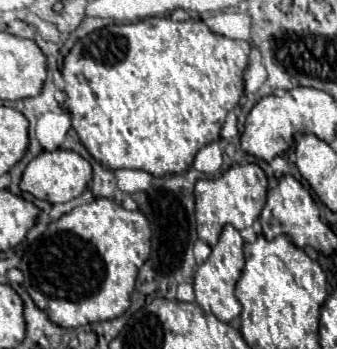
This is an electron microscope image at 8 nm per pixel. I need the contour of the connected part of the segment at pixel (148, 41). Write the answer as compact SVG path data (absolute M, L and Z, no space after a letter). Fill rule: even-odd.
M167 16L152 17L152 19L138 21L138 23L128 23L128 25L112 23L112 25L104 27L102 31L98 29L98 31L90 33L88 37L80 39L72 47L68 57L64 59L62 77L64 77L64 83L66 83L64 91L66 91L66 97L68 97L64 107L68 105L68 109L70 109L72 127L78 133L82 145L102 165L106 165L110 169L144 169L154 177L162 177L162 175L168 175L168 173L184 173L184 171L190 169L190 165L194 161L194 151L198 151L198 147L202 147L202 143L220 141L220 129L224 125L224 119L226 119L228 111L232 111L234 107L240 105L240 99L244 97L244 71L248 67L250 51L252 51L252 45L248 41L234 41L234 39L226 39L224 35L216 35L200 19L172 21Z

